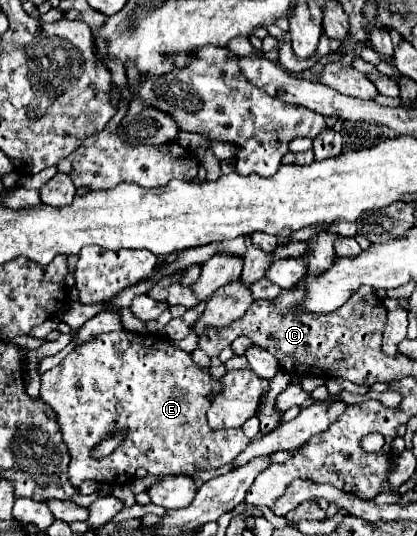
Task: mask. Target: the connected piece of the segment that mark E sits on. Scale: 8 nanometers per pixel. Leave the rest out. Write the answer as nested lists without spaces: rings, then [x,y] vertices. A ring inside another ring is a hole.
[[[122,330],[122,332],[98,334],[96,338],[84,342],[84,344],[78,346],[74,352],[70,352],[58,366],[54,366],[52,370],[44,372],[44,374],[42,374],[42,386],[40,386],[40,398],[42,398],[44,402],[48,402],[48,404],[56,410],[58,424],[60,424],[60,430],[62,430],[62,434],[64,434],[64,442],[66,442],[66,446],[68,446],[68,450],[70,450],[70,456],[72,456],[70,466],[68,466],[68,480],[70,480],[70,484],[72,484],[74,488],[78,488],[78,486],[80,486],[82,482],[86,482],[86,480],[92,480],[92,482],[102,484],[102,482],[108,482],[110,478],[116,478],[116,476],[118,476],[118,484],[126,484],[130,478],[134,478],[134,474],[136,474],[138,468],[144,468],[148,474],[192,474],[192,472],[196,472],[196,470],[220,468],[220,466],[232,462],[232,458],[236,458],[236,456],[250,444],[250,440],[244,436],[242,428],[212,430],[212,428],[208,426],[208,422],[206,422],[206,410],[208,410],[208,406],[210,406],[210,400],[208,400],[208,394],[210,394],[210,392],[220,392],[220,382],[218,382],[218,380],[212,380],[210,374],[208,374],[208,370],[198,368],[198,366],[192,362],[192,358],[190,358],[188,352],[178,350],[176,346],[168,344],[168,340],[166,340],[164,334],[136,334],[136,332],[126,332],[126,330]],[[120,426],[128,428],[128,438],[124,440],[124,446],[118,446],[118,448],[112,452],[112,456],[108,456],[108,458],[100,458],[100,460],[92,458],[92,456],[90,456],[92,446],[94,446],[100,438],[104,438],[104,434],[108,434],[112,428],[120,428]]]

